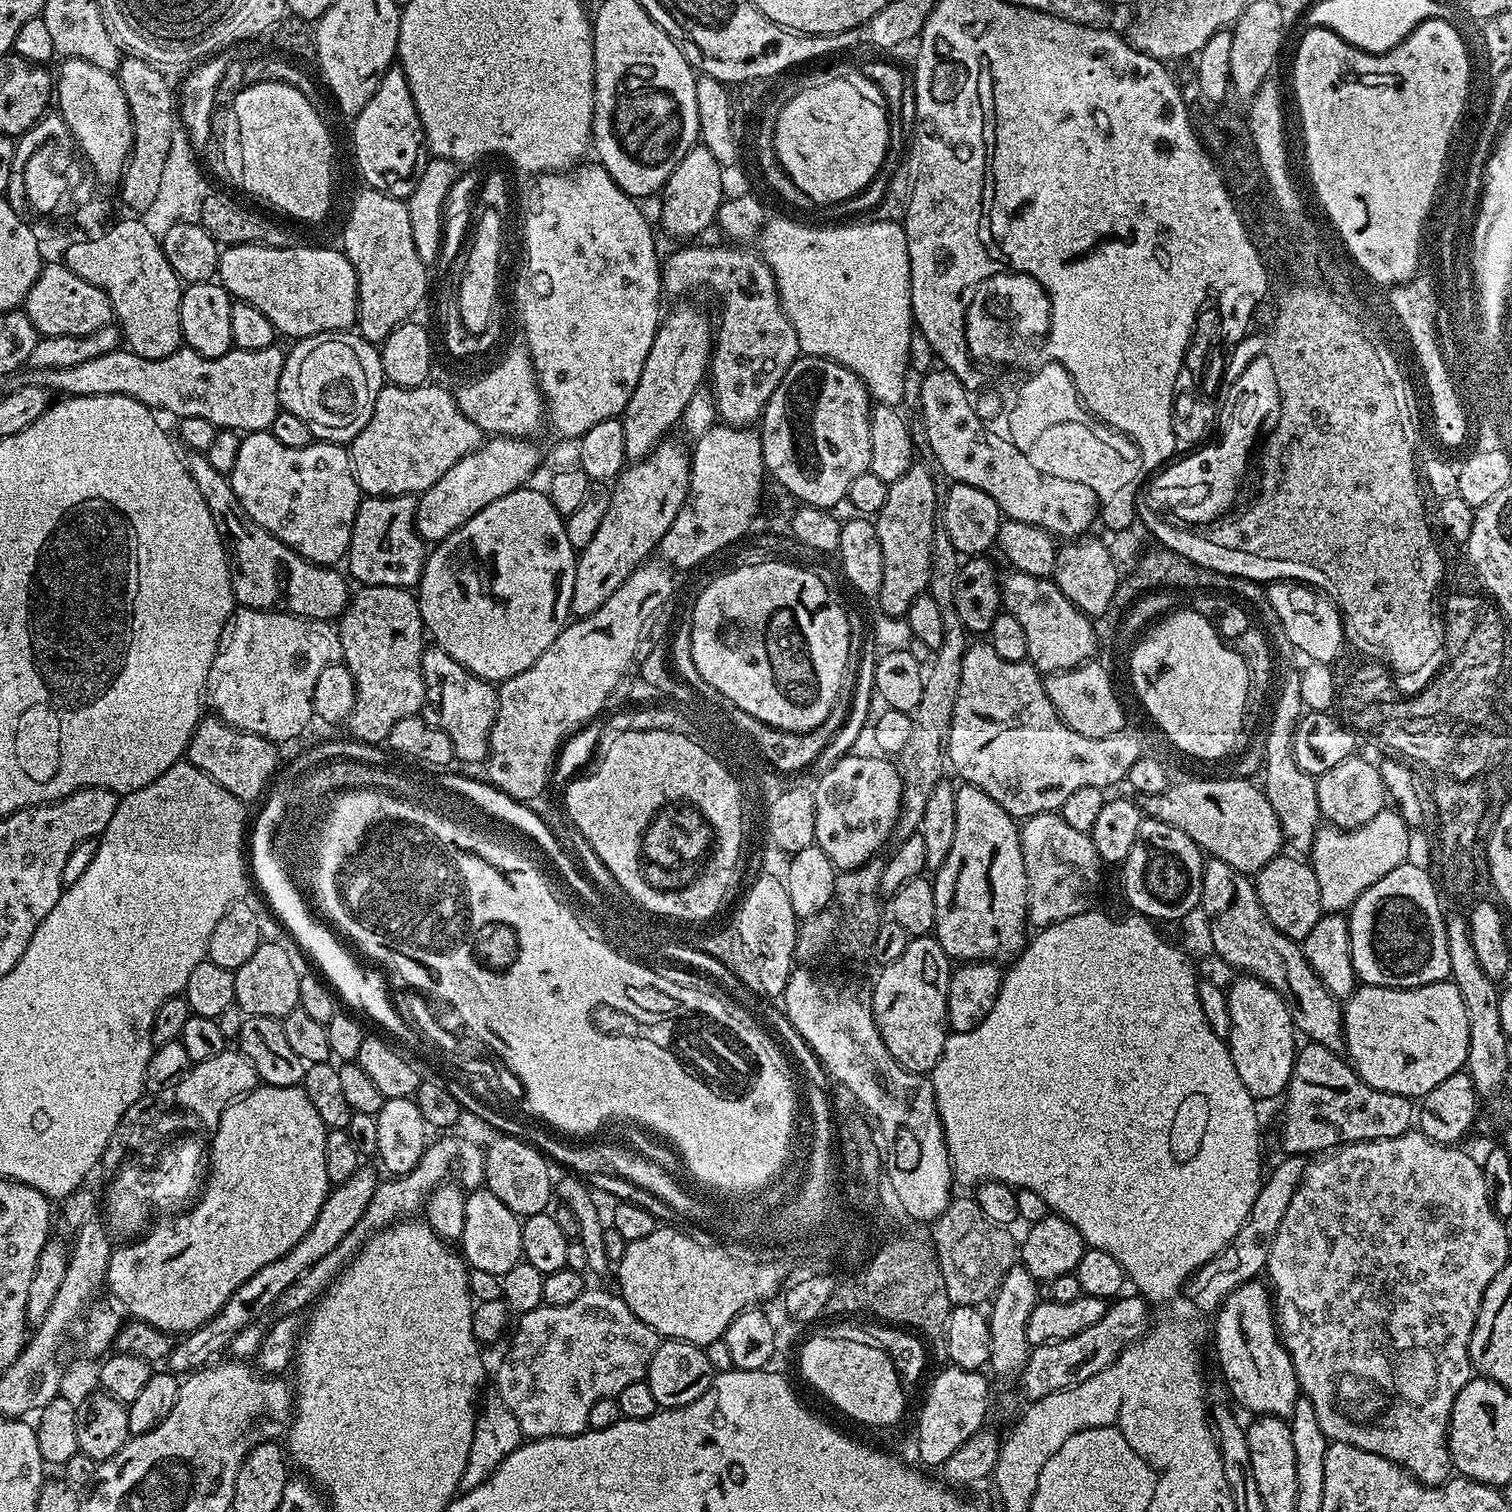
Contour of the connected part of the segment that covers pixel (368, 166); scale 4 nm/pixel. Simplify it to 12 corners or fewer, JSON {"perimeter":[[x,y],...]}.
{"perimeter":[[399,66],[351,121],[363,182],[407,198],[425,155]]}

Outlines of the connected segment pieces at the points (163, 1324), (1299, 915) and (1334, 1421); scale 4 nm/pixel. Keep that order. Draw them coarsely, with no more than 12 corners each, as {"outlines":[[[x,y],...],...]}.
{"outlines":[[[303,1087],[210,1136],[207,1200],[109,1258],[131,1319],[187,1334],[314,1226],[330,1191]],[[1275,856],[1255,873],[1258,902],[1302,942],[1325,899],[1307,859]],[[1423,1132],[1313,1159],[1266,1269],[1329,1441],[1453,1471],[1483,1167]]]}

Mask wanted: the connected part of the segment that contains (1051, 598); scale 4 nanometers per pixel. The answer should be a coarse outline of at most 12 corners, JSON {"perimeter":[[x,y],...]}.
{"perimeter":[[1009,571],[1003,611],[1018,618],[1041,674],[1089,663],[1093,621],[1056,581]]}

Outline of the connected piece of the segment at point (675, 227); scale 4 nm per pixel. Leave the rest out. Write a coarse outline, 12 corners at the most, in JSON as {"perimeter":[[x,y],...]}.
{"perimeter":[[692,148],[664,183],[660,220],[672,236],[717,223],[720,163]]}

